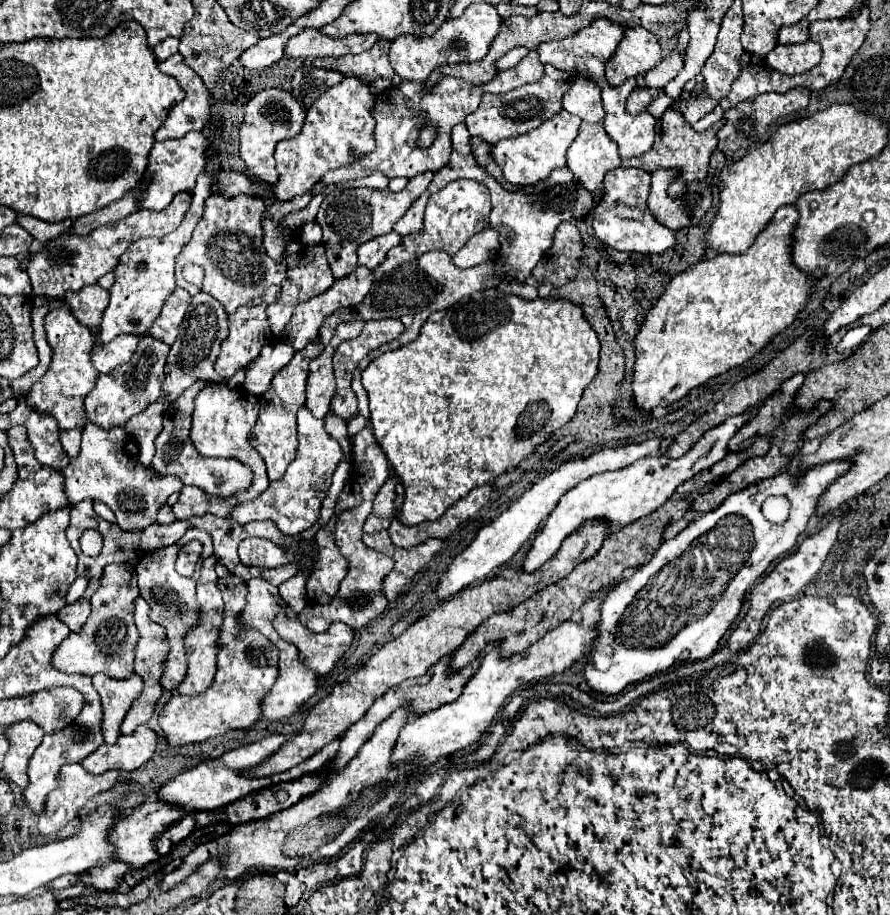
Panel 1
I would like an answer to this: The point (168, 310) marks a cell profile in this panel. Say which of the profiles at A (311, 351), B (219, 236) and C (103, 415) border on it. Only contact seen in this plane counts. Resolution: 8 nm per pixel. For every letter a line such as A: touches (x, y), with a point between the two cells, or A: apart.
A: apart
B: touches (185, 290)
C: touches (158, 339)

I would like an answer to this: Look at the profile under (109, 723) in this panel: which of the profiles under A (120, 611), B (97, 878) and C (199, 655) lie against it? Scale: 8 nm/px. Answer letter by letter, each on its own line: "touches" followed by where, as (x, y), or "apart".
A: touches (113, 677)
B: apart
C: apart

